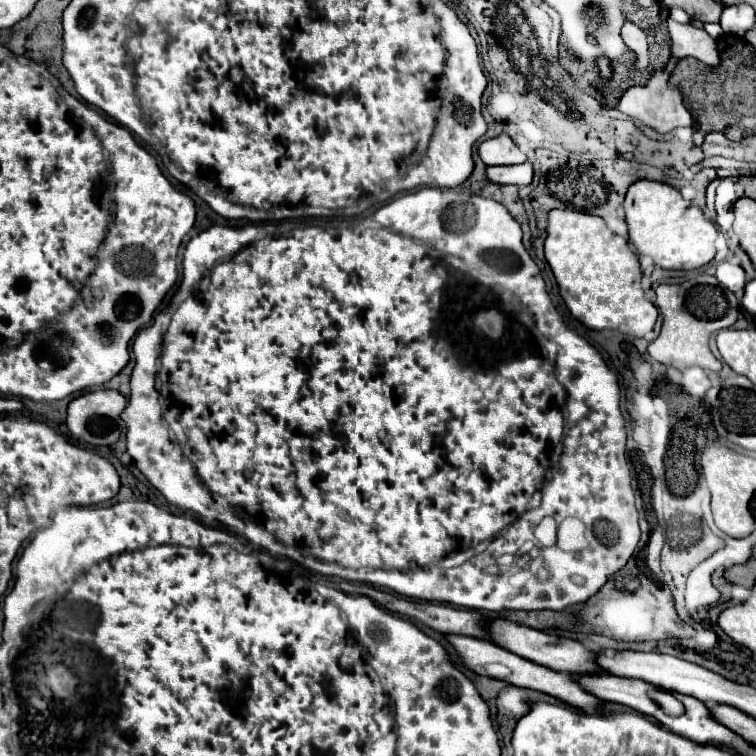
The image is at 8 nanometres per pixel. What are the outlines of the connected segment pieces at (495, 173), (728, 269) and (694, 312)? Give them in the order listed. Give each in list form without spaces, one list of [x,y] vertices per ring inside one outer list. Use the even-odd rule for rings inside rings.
[[[529,162],[515,166],[489,166],[487,178],[495,184],[519,184],[527,186],[533,180],[533,166]]]
[[[723,264],[719,266],[719,280],[733,292],[741,290],[745,286],[745,270],[739,264]]]
[[[687,280],[683,284],[659,284],[657,286],[657,308],[663,314],[661,334],[649,344],[649,356],[655,362],[673,368],[699,366],[705,370],[721,370],[721,362],[709,350],[709,338],[721,328],[735,324],[739,316],[739,300],[733,292],[721,284],[703,284]]]

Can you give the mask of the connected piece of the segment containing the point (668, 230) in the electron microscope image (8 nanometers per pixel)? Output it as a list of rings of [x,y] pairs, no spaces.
[[[637,180],[627,190],[625,212],[629,240],[635,244],[639,254],[651,256],[657,266],[665,270],[693,270],[715,258],[719,228],[705,220],[703,212],[687,202],[673,186],[653,180]]]

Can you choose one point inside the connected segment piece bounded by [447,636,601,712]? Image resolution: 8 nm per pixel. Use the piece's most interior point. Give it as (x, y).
(485, 658)

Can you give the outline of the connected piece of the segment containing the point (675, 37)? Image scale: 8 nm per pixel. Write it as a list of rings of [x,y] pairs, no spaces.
[[[675,20],[667,22],[669,28],[669,46],[671,46],[671,60],[667,64],[669,72],[673,72],[677,60],[675,58],[697,58],[699,62],[717,68],[717,46],[713,38],[703,30],[695,28],[693,24],[679,24]]]

